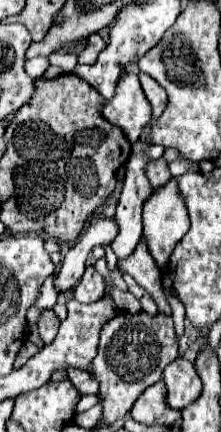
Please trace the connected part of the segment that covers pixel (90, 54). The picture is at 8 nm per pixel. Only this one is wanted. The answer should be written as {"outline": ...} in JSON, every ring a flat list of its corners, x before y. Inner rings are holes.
{"outline":[[91,35,89,43,83,47,83,51,79,53,79,63,87,63,91,65,93,61,97,61,97,55,105,49,105,41,101,39,101,35]]}

